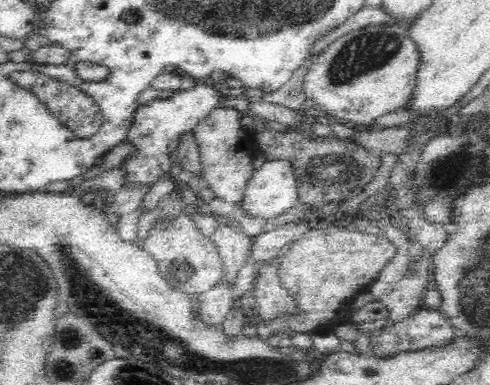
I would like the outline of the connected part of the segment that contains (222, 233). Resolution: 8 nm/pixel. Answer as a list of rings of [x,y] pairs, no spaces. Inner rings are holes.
[[[236,222],[220,224],[211,237],[216,242],[219,256],[223,261],[223,275],[232,287],[238,271],[250,257],[252,237]]]

